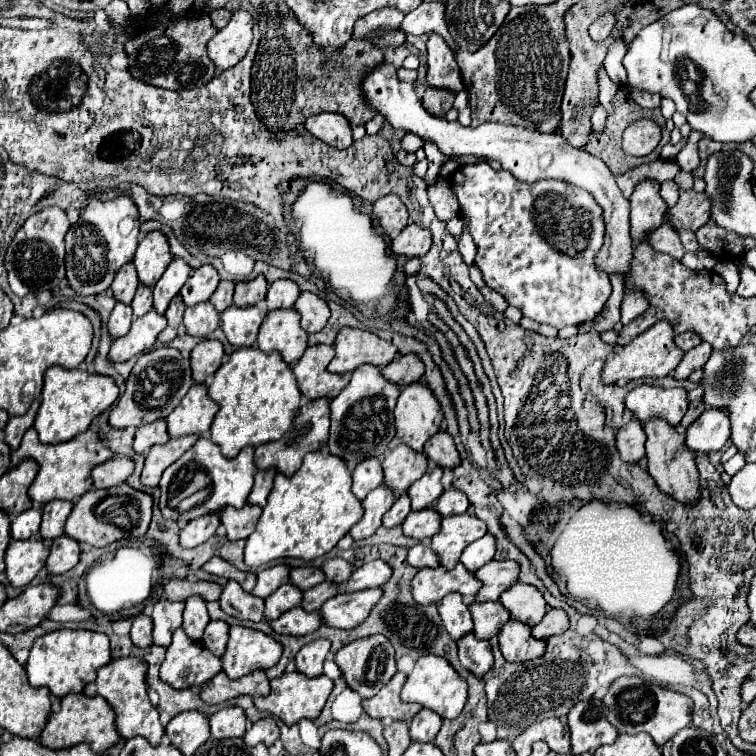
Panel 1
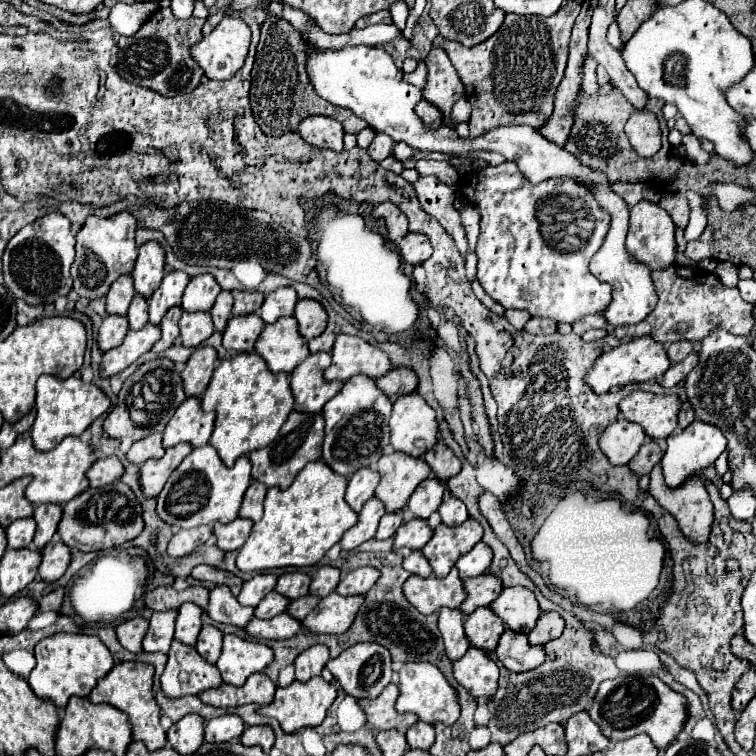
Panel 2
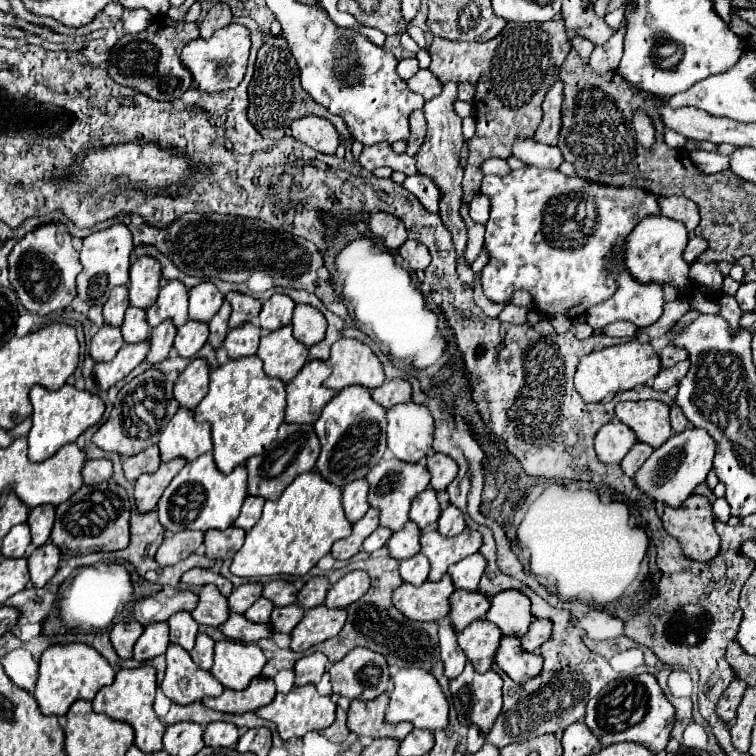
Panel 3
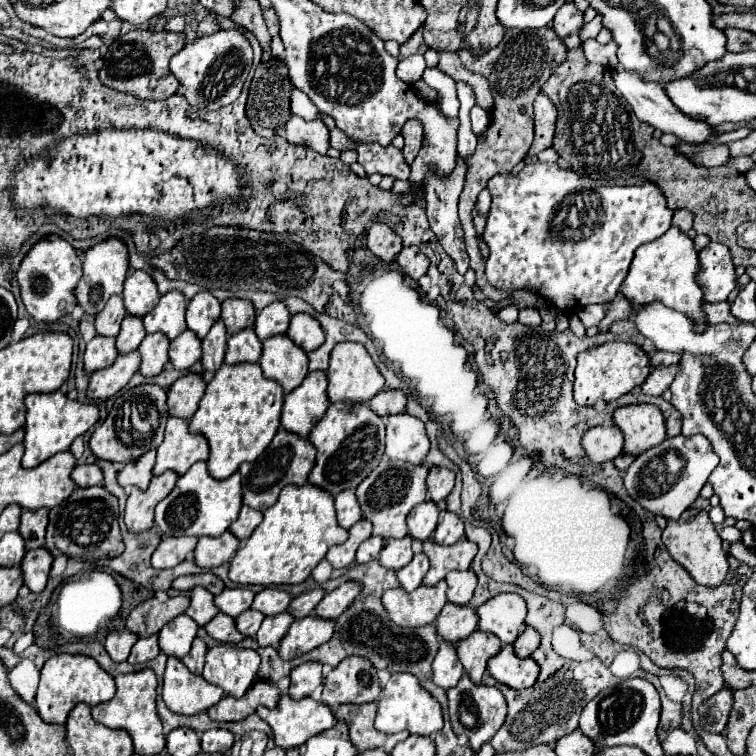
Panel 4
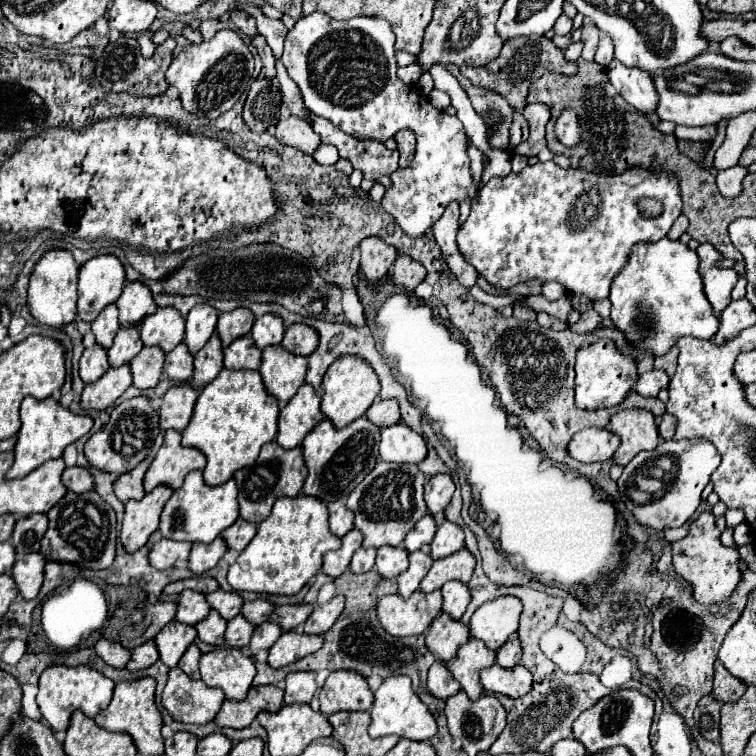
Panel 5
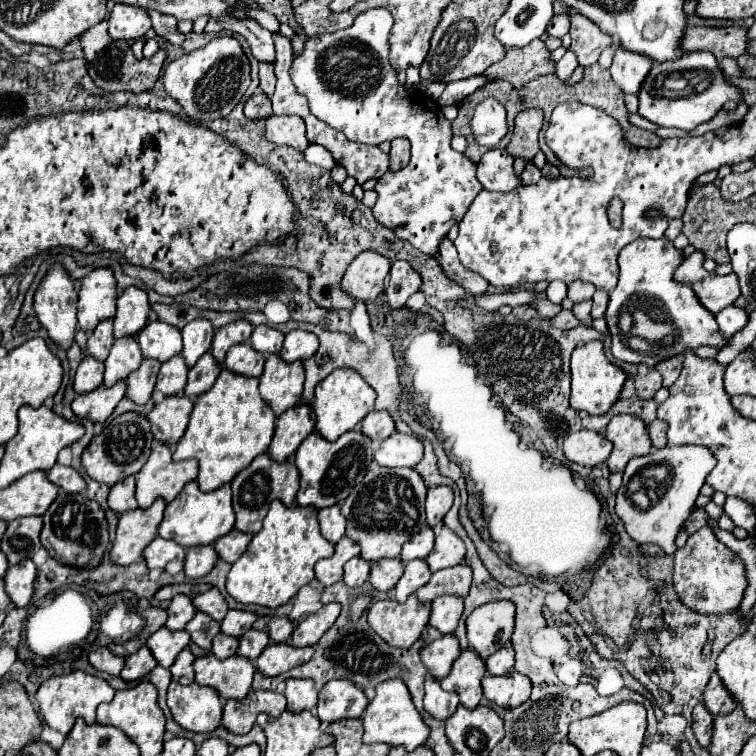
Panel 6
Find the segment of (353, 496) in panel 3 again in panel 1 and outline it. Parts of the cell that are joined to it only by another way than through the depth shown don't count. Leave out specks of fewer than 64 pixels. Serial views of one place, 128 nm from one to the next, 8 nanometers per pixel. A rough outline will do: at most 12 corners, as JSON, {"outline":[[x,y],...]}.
{"outline":[[378,458],[360,462],[354,472],[352,492],[364,500],[382,484],[384,472]]}

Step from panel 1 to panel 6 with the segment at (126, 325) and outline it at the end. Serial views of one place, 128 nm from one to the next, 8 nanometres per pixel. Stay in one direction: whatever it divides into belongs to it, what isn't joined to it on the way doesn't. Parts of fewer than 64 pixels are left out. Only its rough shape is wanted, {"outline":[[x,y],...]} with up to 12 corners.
{"outline":[[86,354],[74,376],[84,394],[102,384],[104,362]]}

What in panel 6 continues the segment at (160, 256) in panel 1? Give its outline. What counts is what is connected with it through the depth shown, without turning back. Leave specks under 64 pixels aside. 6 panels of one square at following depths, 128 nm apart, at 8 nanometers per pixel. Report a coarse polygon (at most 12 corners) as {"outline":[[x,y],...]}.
{"outline":[[128,286],[118,296],[114,338],[148,324],[146,290]]}

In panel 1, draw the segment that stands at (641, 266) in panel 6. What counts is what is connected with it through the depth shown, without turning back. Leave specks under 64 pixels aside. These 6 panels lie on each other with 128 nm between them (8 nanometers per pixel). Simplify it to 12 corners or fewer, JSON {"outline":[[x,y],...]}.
{"outline":[[654,178],[630,196],[630,234],[644,242],[664,222],[666,202]]}

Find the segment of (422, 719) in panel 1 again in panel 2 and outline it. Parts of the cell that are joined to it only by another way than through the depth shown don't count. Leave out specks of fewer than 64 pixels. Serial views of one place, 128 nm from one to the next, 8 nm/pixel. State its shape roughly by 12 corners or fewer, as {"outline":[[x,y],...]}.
{"outline":[[416,722],[408,728],[410,748],[428,750],[434,742],[434,726]]}

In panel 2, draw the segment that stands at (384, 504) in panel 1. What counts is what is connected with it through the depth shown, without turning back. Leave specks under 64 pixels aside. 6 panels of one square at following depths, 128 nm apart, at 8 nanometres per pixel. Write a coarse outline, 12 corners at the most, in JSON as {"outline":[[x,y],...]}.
{"outline":[[374,496],[362,506],[358,524],[340,540],[342,550],[354,550],[374,538],[386,512]]}

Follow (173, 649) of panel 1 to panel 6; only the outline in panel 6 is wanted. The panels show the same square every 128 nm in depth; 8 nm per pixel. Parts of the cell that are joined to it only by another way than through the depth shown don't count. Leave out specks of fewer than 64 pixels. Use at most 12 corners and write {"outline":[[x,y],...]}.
{"outline":[[170,682],[168,708],[192,732],[220,726],[216,690]]}

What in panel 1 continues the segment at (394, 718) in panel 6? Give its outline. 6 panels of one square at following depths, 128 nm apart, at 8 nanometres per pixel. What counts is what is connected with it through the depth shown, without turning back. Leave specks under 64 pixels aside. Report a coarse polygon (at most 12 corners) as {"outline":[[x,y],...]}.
{"outline":[[418,658],[404,702],[456,718],[468,684],[446,658]]}

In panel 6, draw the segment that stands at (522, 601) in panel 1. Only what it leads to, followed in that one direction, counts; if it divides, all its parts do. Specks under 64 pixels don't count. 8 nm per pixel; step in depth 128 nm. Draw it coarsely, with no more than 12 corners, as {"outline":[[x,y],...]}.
{"outline":[[488,602],[466,618],[470,648],[486,660],[514,632],[516,606]]}

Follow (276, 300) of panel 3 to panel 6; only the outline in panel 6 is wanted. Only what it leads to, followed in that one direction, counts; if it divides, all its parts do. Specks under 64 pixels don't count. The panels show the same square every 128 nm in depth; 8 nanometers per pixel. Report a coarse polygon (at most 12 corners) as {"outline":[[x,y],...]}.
{"outline":[[266,324],[250,336],[252,348],[262,354],[278,354],[284,334]]}

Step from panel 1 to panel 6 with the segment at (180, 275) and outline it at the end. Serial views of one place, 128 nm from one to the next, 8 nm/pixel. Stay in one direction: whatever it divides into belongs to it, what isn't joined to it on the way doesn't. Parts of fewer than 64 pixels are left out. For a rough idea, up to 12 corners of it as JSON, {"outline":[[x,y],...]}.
{"outline":[[158,318],[136,334],[144,358],[182,352],[180,330]]}

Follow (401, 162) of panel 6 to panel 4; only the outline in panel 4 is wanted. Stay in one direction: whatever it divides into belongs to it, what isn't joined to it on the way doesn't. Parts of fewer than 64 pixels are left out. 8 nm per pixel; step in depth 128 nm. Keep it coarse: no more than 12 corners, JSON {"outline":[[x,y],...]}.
{"outline":[[420,120],[402,128],[404,158],[414,162],[422,148],[424,128]]}

